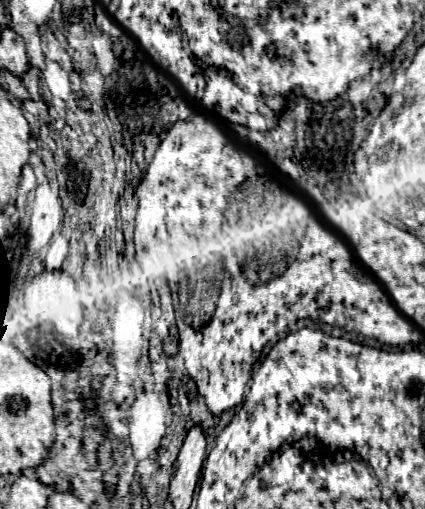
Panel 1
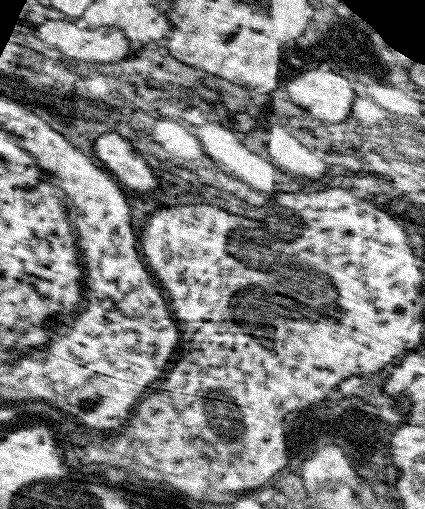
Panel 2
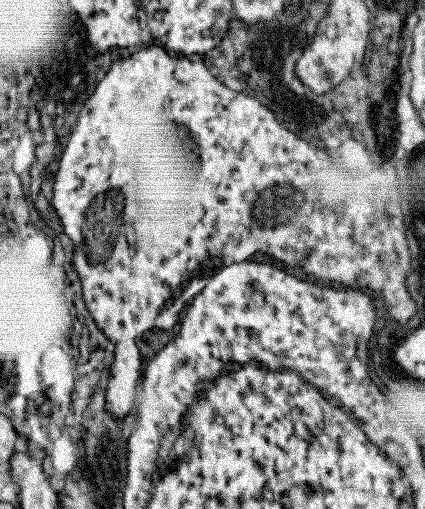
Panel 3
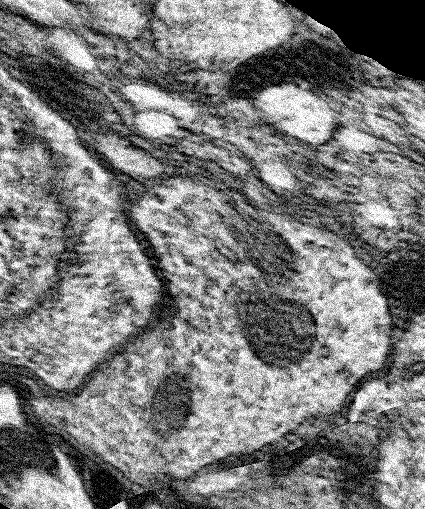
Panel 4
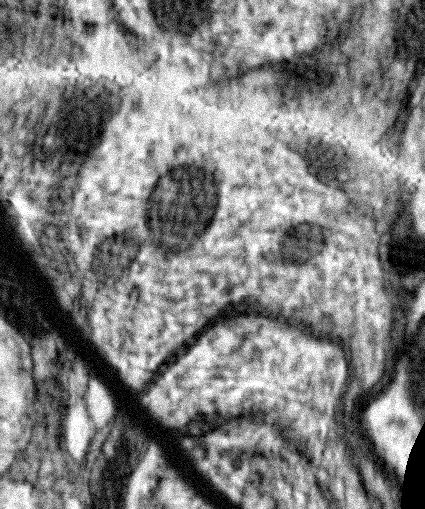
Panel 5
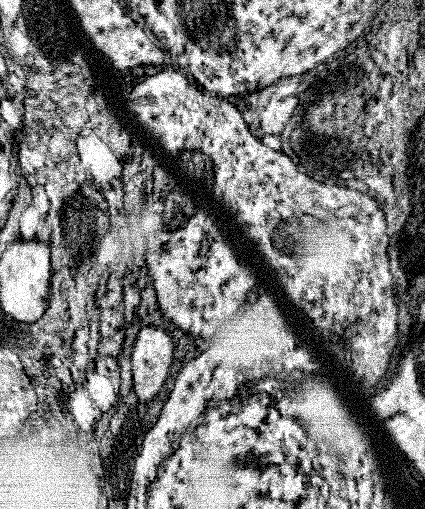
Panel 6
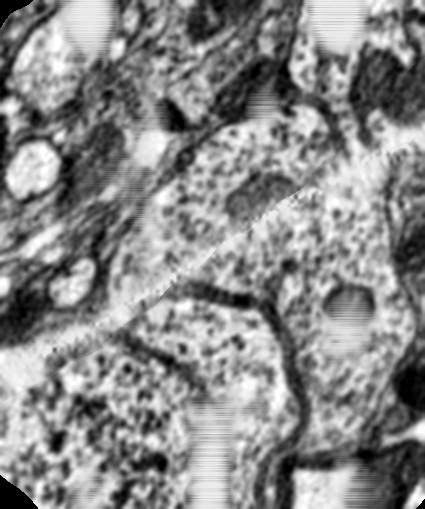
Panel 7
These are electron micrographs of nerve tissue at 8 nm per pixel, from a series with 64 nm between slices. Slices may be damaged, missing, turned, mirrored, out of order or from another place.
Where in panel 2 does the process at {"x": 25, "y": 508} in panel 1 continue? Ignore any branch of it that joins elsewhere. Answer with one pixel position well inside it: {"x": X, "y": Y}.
{"x": 139, "y": 22}

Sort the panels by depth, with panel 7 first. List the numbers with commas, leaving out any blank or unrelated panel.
7, 6, 5, 4, 3, 2, 1

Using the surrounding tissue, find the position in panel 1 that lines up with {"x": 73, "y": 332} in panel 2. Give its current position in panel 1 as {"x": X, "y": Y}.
{"x": 343, "y": 434}

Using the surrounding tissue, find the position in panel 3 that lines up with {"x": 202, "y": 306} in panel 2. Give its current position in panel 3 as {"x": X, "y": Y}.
{"x": 164, "y": 261}

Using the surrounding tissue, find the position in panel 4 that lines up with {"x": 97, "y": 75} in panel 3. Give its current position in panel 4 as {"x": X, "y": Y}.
{"x": 394, "y": 298}

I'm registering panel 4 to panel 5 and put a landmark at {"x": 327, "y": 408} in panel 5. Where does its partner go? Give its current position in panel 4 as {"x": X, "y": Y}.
{"x": 31, "y": 362}

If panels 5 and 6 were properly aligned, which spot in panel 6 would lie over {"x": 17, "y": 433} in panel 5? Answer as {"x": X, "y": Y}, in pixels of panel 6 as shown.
{"x": 21, "y": 408}

